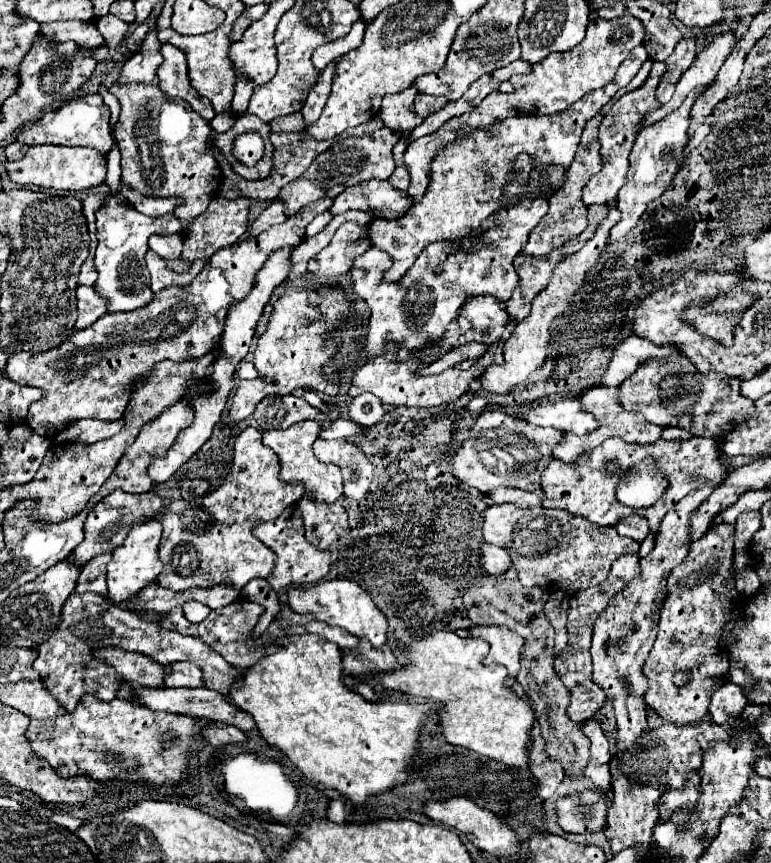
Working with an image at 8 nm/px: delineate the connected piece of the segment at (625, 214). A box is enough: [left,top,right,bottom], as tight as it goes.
[611,89,705,241]

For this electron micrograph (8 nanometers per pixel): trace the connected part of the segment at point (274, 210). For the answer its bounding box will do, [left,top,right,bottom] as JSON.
[249,199,289,235]

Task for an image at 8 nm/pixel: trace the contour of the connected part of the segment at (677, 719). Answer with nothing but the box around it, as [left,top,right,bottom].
[643,525,739,725]

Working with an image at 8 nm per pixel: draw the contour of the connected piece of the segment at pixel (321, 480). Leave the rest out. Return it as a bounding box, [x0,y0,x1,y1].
[263,421,343,503]

